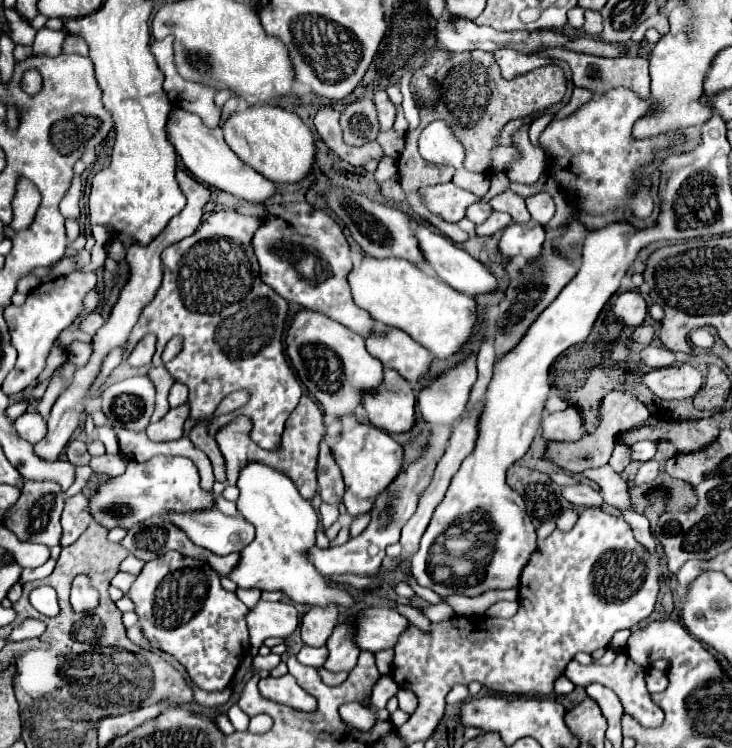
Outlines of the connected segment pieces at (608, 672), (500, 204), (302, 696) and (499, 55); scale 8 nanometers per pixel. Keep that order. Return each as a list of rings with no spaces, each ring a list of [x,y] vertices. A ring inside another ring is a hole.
[[[626,648],[620,650],[616,654],[616,660],[609,665],[581,665],[575,660],[572,660],[566,667],[564,675],[575,685],[585,688],[588,684],[598,682],[610,690],[616,692],[616,696],[620,698],[622,702],[622,708],[624,708],[624,714],[632,716],[638,724],[642,724],[644,728],[658,728],[664,720],[664,712],[652,702],[650,698],[650,692],[646,688],[646,670],[638,664],[634,664],[630,658],[628,658],[628,652]]]
[[[504,190],[502,194],[494,196],[494,198],[490,200],[490,204],[492,204],[494,210],[508,212],[514,222],[528,222],[528,218],[530,218],[524,198],[520,198],[520,196],[514,194],[512,190]]]
[[[284,674],[280,678],[272,678],[272,676],[262,678],[258,682],[258,690],[266,700],[272,700],[278,704],[288,704],[302,712],[314,712],[318,706],[316,698],[310,696],[308,692],[304,692],[298,686],[298,682],[294,680],[294,676],[290,676],[290,674]]]
[[[498,50],[498,52],[494,52],[494,58],[496,58],[496,62],[502,70],[502,76],[506,80],[514,80],[516,76],[526,74],[526,72],[540,68],[540,66],[546,66],[546,64],[560,66],[564,71],[566,80],[570,83],[572,79],[571,70],[565,61],[552,60],[552,58],[546,58],[542,54],[520,54],[514,50]]]

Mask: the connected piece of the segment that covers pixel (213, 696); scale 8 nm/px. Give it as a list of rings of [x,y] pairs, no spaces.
[[[188,675],[186,677],[186,682],[192,688],[194,696],[196,696],[196,702],[198,702],[198,704],[202,704],[202,706],[208,706],[208,708],[220,706],[220,704],[228,702],[228,700],[230,700],[230,696],[232,696],[232,688],[230,688],[230,686],[228,686],[228,688],[224,688],[222,692],[206,692],[206,690],[200,690],[198,686],[194,686]]]

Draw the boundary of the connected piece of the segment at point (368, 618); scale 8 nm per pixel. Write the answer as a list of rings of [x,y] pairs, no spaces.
[[[368,608],[356,614],[356,644],[360,650],[394,648],[400,634],[408,630],[410,620],[394,608]]]

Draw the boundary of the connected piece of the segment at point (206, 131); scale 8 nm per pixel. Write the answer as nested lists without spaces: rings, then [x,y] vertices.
[[[174,108],[170,112],[170,118],[168,118],[168,136],[178,152],[178,156],[182,158],[184,166],[190,170],[190,174],[200,180],[200,182],[206,182],[222,192],[228,192],[240,200],[246,200],[246,202],[252,202],[252,204],[264,204],[268,198],[272,198],[278,188],[272,180],[264,178],[260,172],[256,172],[252,166],[244,164],[230,148],[228,144],[224,142],[222,138],[222,130],[220,128],[206,128],[198,116],[186,112],[186,110],[180,110],[180,108]]]

